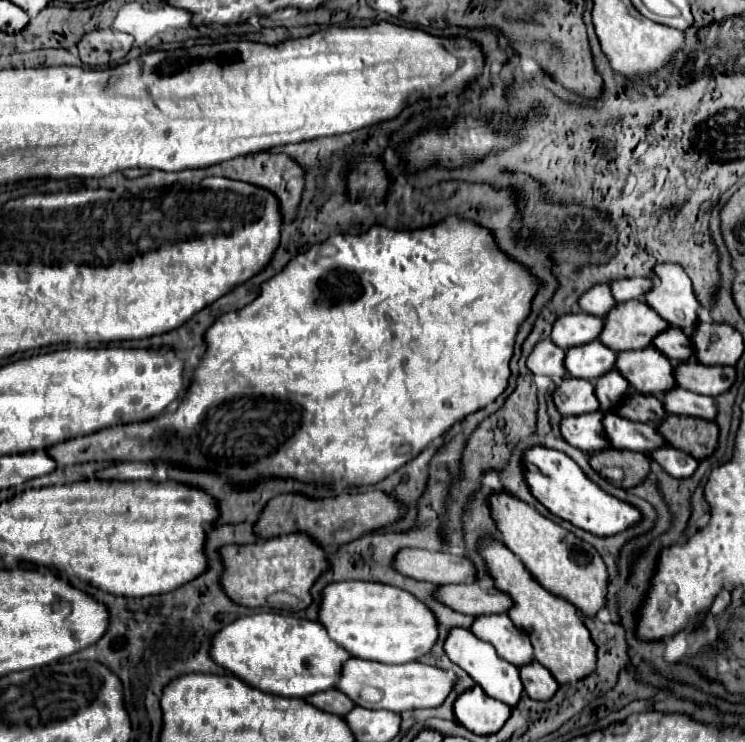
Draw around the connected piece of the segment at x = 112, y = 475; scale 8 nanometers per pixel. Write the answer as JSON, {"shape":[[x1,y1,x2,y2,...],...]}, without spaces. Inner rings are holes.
{"shape":[[124,463,114,465,110,469,102,469,94,475,94,479,150,479,160,465,156,463]]}

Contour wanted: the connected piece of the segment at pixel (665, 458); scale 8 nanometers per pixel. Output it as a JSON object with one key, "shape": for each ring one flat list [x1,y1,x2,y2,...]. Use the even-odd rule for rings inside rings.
{"shape":[[670,445,654,449,650,453,650,459,656,461,662,469,666,469,666,473,672,477,690,477,698,467,698,461,694,457,690,457,688,453,680,453]]}

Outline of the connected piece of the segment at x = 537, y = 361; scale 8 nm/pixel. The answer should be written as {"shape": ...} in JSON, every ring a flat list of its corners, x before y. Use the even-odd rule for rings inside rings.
{"shape":[[544,339,534,345,532,353,526,359,526,365,528,365,528,369,532,369,532,373,558,377,558,379,562,379,566,375,564,349,554,345,550,339]]}

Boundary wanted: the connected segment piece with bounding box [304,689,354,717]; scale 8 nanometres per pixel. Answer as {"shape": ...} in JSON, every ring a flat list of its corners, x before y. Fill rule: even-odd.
{"shape":[[328,689,322,693,308,695,308,697,304,697,304,701,308,701,310,705,316,705,318,709,328,711,332,715,340,715,340,717,344,717,354,707,354,703,348,701,348,697,336,689]]}

